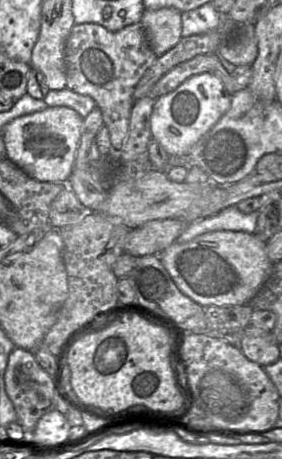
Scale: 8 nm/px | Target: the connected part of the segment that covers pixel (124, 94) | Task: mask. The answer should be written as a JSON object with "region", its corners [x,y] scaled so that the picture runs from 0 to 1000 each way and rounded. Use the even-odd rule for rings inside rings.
{"region":[[[500,48],[447,57],[415,70],[390,70],[376,65],[369,59],[362,59],[358,54],[333,52],[333,50],[298,50],[298,52],[277,52],[277,54],[266,52],[252,65],[252,72],[230,98],[234,190],[262,198],[266,203],[305,207],[330,214],[330,218],[340,224],[340,233],[348,233],[358,240],[369,272],[379,277],[387,285],[394,325],[401,329],[429,329],[440,307],[447,303],[447,296],[454,292],[465,240],[475,229],[475,214],[472,214],[475,194],[486,181],[493,179],[493,174],[504,170],[504,166],[518,157],[518,153],[528,146],[535,146],[535,142],[550,135],[557,126],[560,124],[543,113],[543,109],[535,107],[525,94],[525,87]]]}

